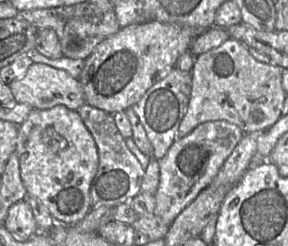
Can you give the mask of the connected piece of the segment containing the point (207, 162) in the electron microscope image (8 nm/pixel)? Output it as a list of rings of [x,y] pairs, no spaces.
[[[216,120],[204,122],[189,134],[177,139],[166,155],[158,160],[160,177],[158,188],[153,194],[154,214],[170,226],[180,212],[212,183],[244,134],[237,125],[224,120]]]

